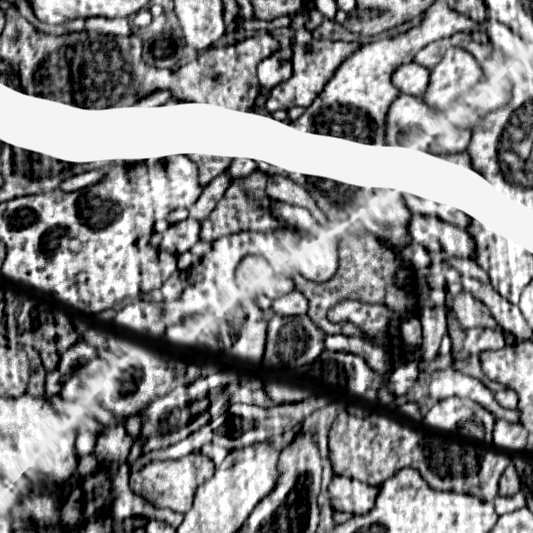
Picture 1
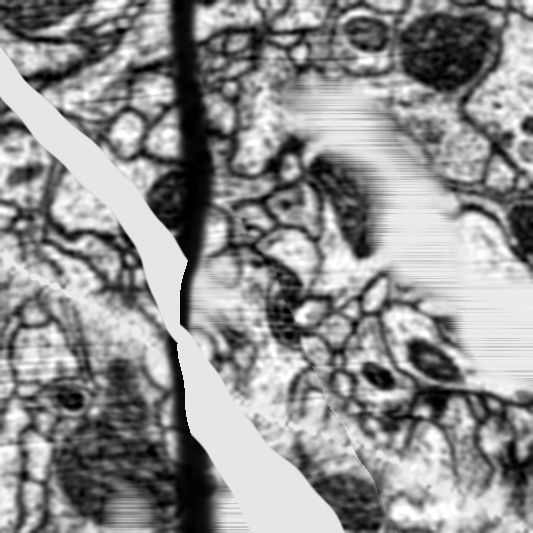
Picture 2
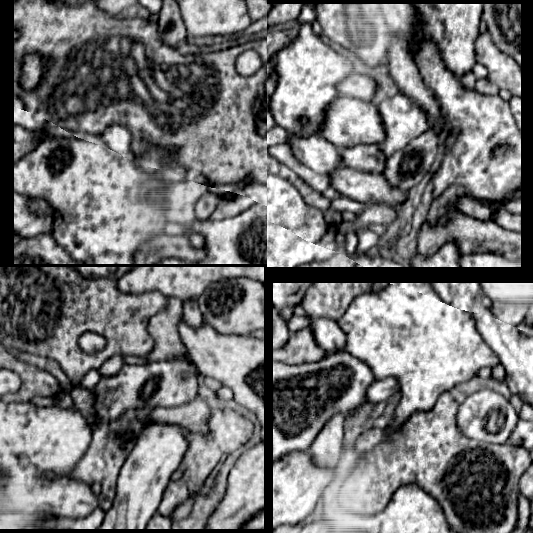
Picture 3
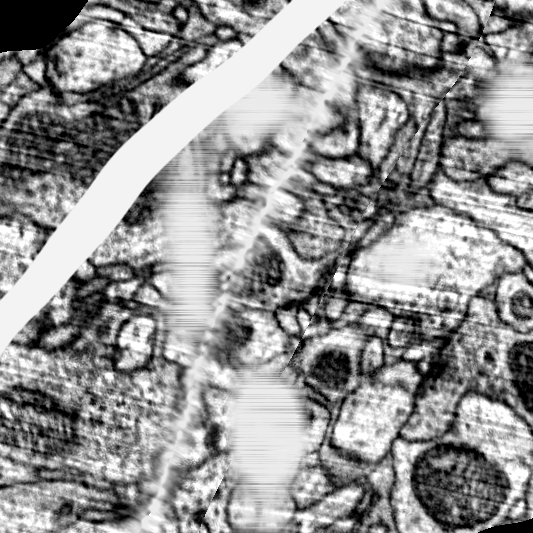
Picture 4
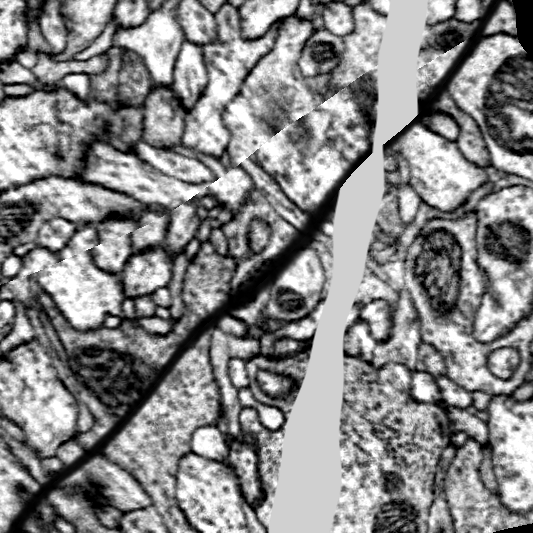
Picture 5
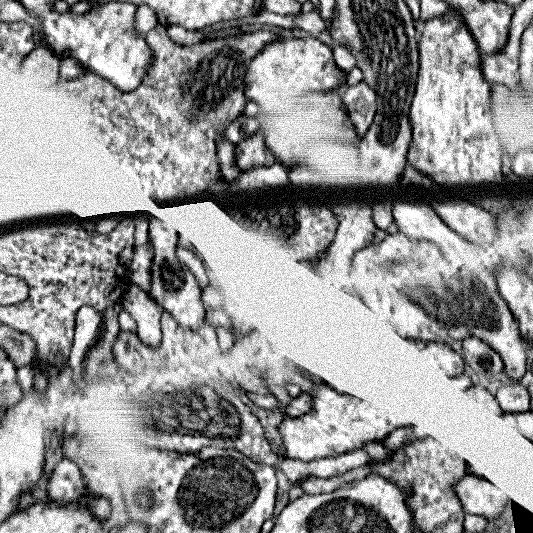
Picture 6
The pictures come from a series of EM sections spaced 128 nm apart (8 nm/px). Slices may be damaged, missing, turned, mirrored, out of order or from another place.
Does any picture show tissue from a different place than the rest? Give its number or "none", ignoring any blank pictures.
none

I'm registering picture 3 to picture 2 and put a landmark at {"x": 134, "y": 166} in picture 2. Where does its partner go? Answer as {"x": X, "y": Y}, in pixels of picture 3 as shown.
{"x": 345, "y": 88}

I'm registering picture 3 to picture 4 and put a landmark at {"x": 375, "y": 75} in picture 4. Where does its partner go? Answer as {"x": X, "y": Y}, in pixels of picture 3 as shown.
{"x": 402, "y": 100}

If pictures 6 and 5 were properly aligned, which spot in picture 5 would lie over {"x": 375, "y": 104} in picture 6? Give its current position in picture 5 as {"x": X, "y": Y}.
{"x": 55, "y": 223}

